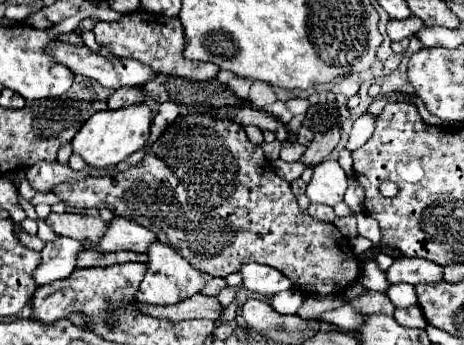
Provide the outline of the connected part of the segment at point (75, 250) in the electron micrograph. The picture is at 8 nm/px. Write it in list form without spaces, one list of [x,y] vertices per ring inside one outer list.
[[[56,237],[54,241],[48,241],[42,251],[42,263],[34,271],[36,283],[46,285],[70,277],[76,269],[76,259],[82,249],[84,247],[80,241],[68,237]]]

